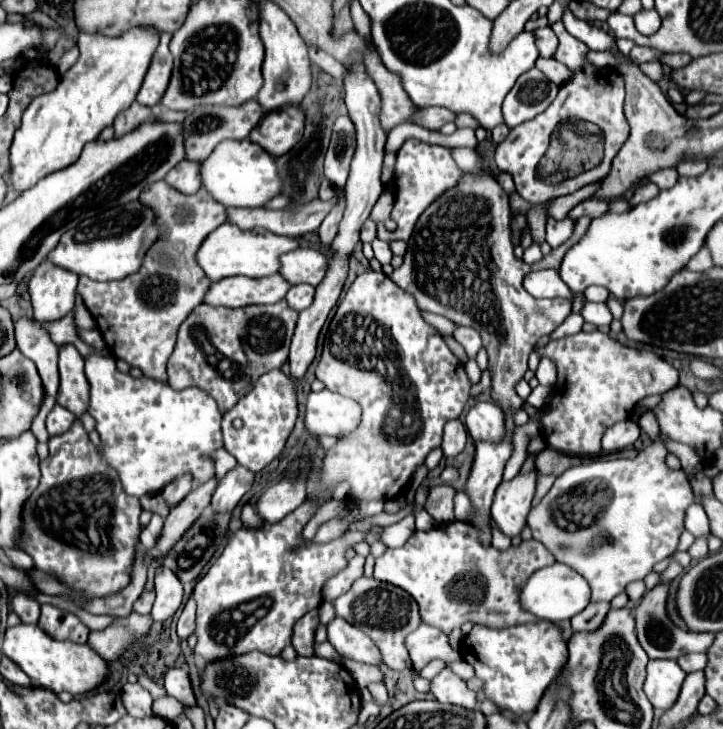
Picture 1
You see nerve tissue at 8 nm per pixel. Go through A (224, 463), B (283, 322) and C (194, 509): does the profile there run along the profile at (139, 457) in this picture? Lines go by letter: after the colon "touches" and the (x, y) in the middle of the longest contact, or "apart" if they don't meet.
A: touches (212, 459)
B: touches (200, 389)
C: touches (205, 481)

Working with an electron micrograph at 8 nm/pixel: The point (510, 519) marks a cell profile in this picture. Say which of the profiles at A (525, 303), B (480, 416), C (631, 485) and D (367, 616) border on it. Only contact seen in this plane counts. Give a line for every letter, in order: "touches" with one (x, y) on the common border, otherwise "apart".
A: touches (493, 497)
B: apart
C: touches (526, 516)
D: apart

